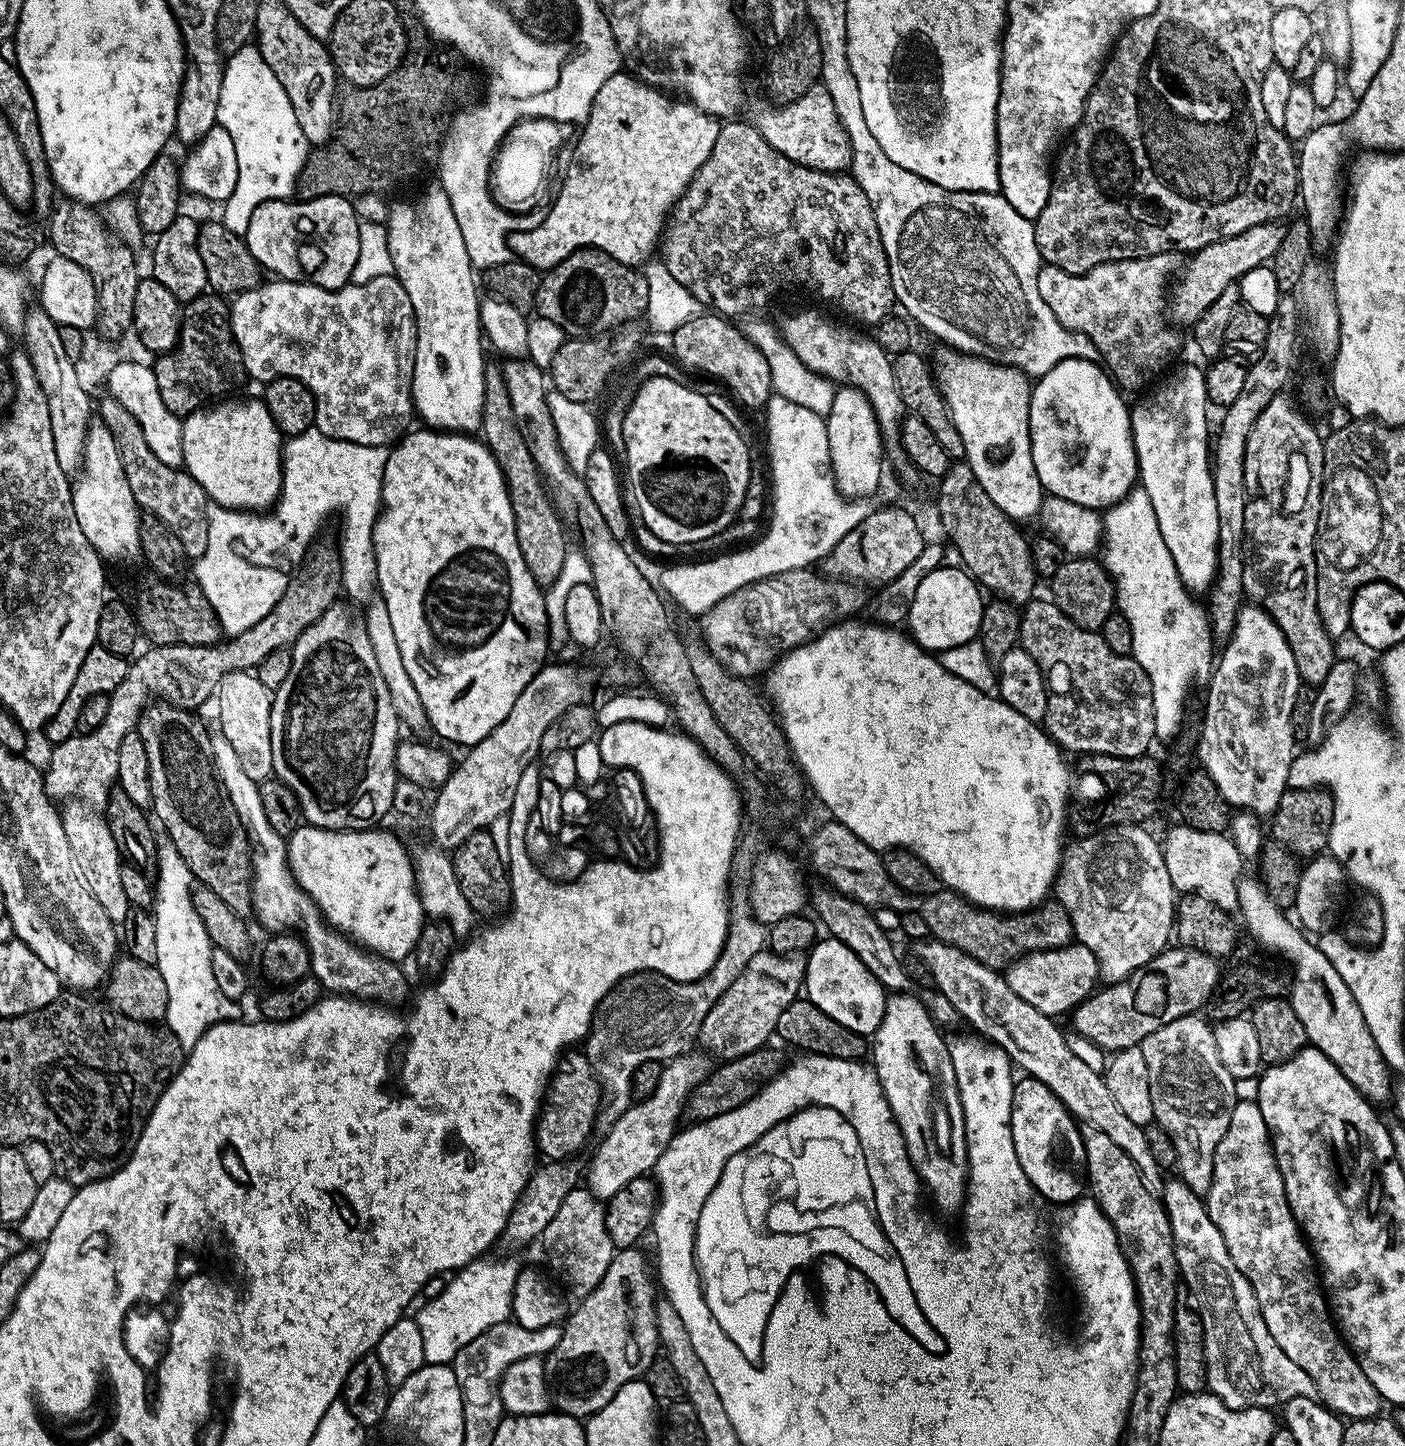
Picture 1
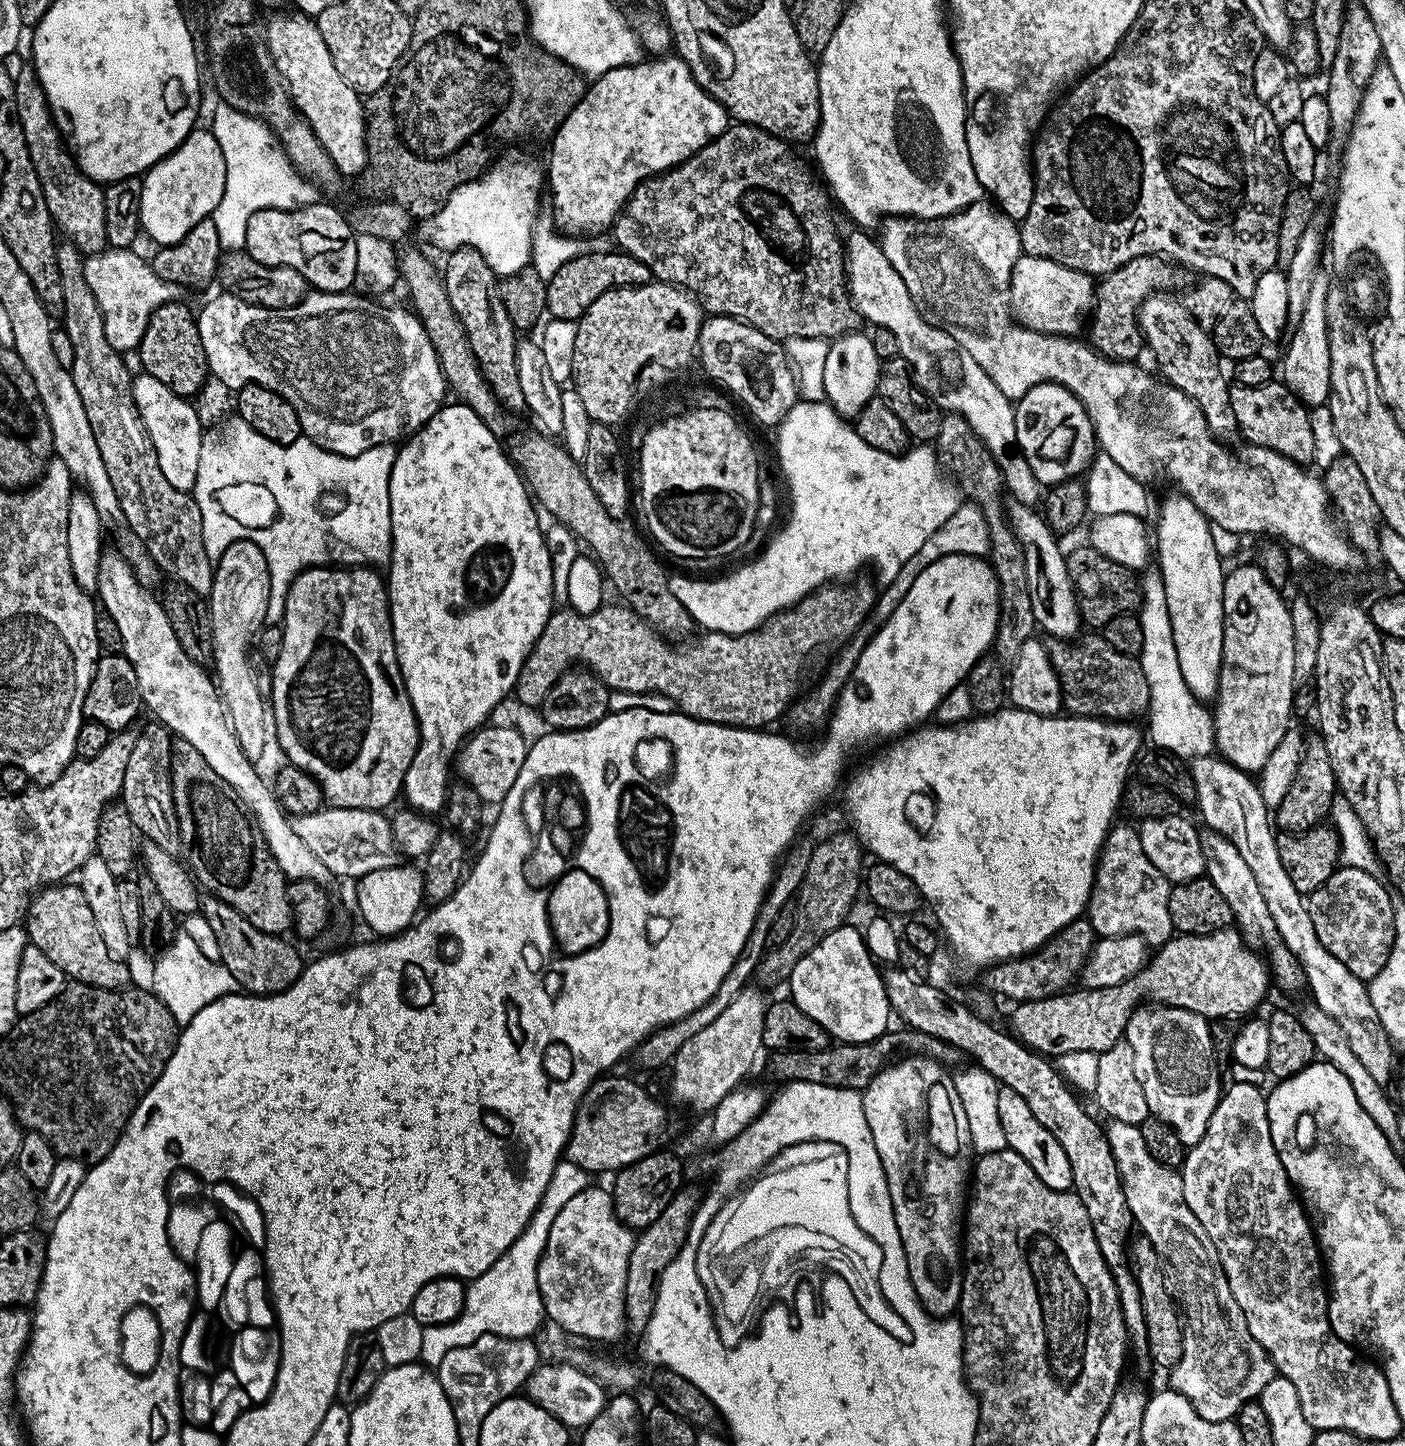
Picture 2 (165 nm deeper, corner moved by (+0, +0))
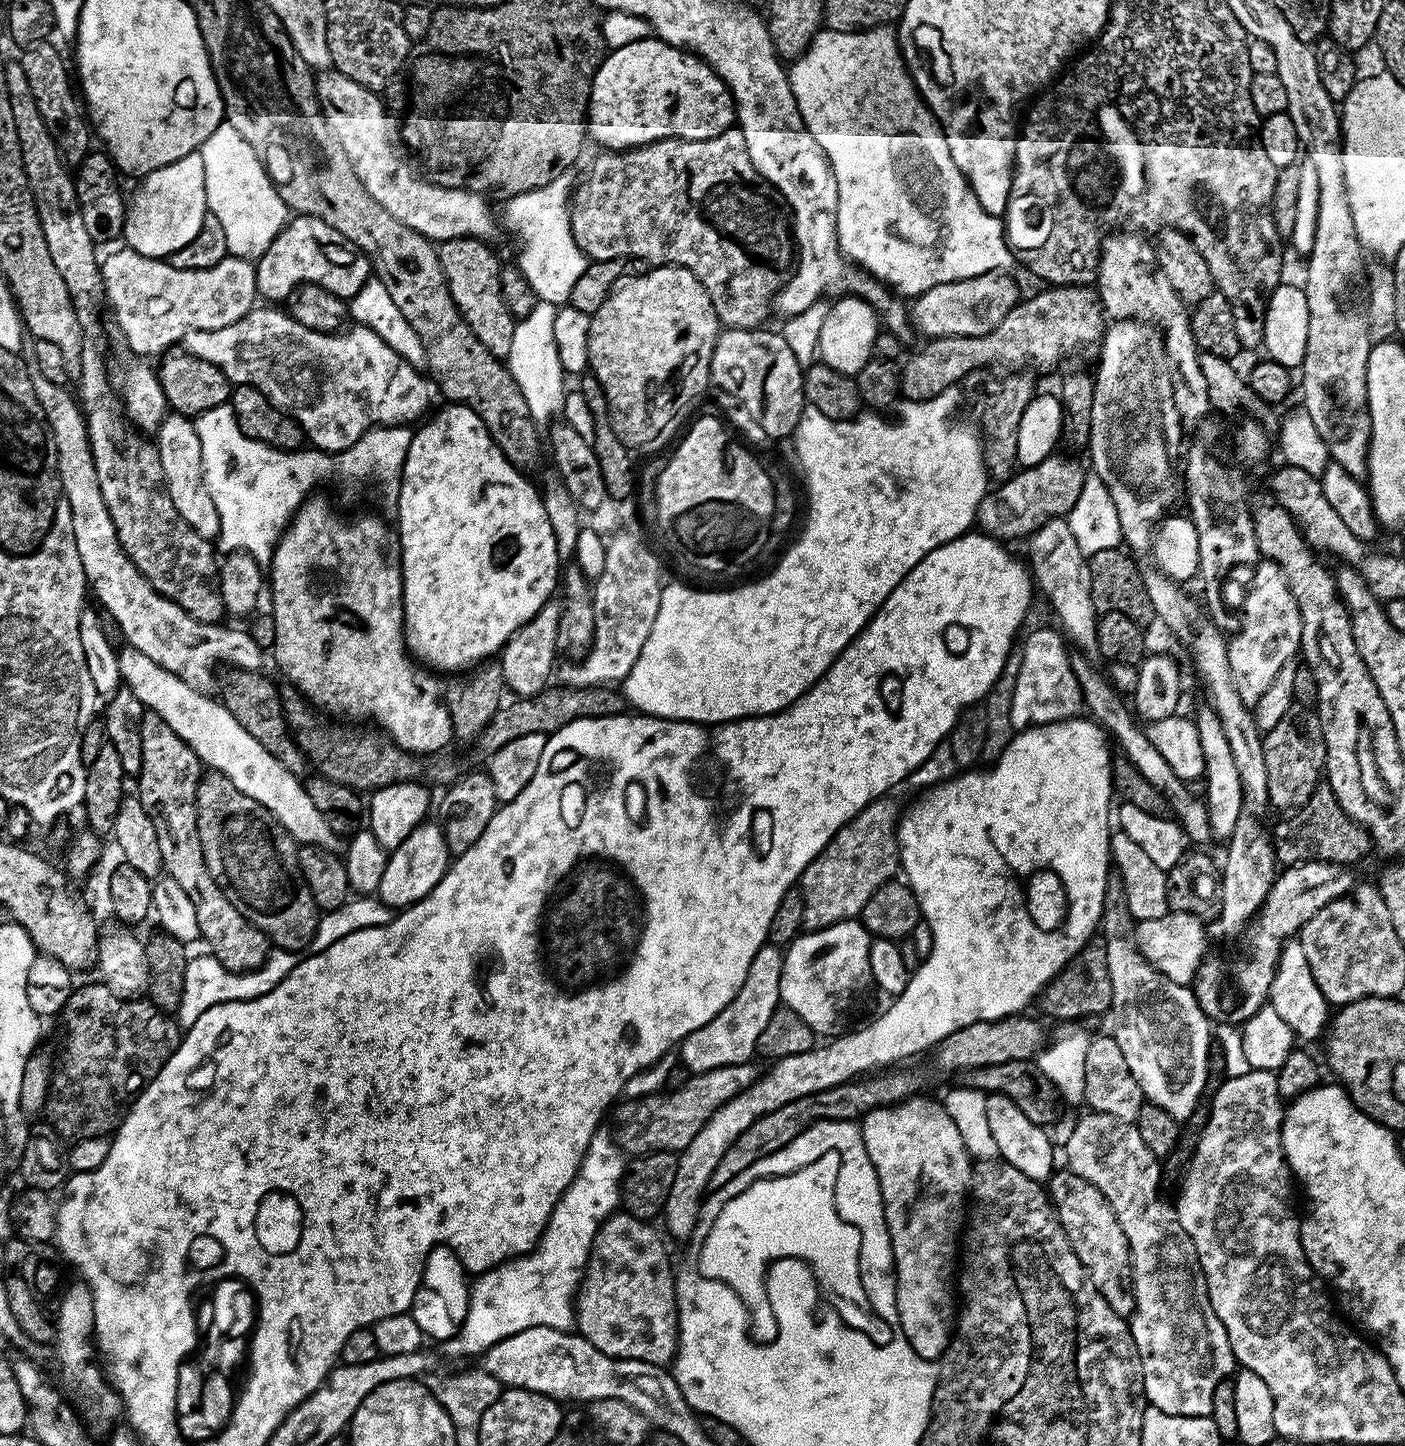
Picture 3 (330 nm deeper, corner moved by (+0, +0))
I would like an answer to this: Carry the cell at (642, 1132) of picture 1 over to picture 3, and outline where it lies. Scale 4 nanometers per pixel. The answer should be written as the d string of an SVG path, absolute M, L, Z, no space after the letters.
M766 942L754 954L754 962L750 962L750 970L746 974L746 982L742 982L742 990L706 1026L694 1030L678 1045L679 1063L689 1073L699 1074L706 1070L718 1070L718 1066L734 1066L749 1063L757 1055L756 1043L761 1036L766 1022L770 1022L770 1014L781 1007L780 983L782 982L782 966L784 952L777 945Z

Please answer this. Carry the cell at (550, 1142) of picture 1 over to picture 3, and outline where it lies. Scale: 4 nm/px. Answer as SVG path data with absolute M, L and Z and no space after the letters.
M749 1062L718 1066L718 1070L689 1075L686 1086L673 1092L641 1096L625 1103L625 1108L616 1116L614 1127L621 1149L633 1157L644 1156L647 1152L680 1153L686 1146L690 1146L694 1134L698 1134L698 1130L710 1122L714 1110L726 1106L730 1098L742 1094L742 1090L746 1090L756 1080L758 1069L754 1065Z

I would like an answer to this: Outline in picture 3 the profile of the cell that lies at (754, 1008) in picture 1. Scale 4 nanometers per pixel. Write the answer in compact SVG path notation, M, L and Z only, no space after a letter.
M892 798L867 804L853 820L846 822L830 838L827 846L806 866L798 887L802 894L802 922L810 932L829 928L844 920L854 920L870 902L870 894L888 883L900 868L900 848L896 845L898 808Z

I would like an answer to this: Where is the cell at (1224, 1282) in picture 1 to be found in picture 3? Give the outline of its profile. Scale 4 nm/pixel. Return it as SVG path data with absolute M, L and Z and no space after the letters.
M1088 1110L1085 1113L1073 1126L1064 1144L1064 1152L1068 1155L1067 1167L1102 1190L1104 1197L1112 1203L1112 1209L1128 1239L1128 1249L1132 1255L1132 1295L1136 1297L1130 1327L1142 1362L1145 1401L1166 1414L1211 1416L1214 1390L1237 1371L1238 1365L1226 1326L1218 1322L1218 1314L1214 1314L1214 1306L1210 1306L1206 1278L1200 1268L1194 1242L1190 1234L1182 1230L1175 1207L1160 1200L1161 1161L1148 1149L1146 1142L1142 1142L1142 1134L1138 1134L1135 1123L1101 1112Z

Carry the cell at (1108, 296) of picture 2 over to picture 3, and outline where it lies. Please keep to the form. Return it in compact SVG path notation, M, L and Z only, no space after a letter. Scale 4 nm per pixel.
M1048 286L1043 290L1028 301L1017 303L1005 320L986 334L937 336L924 342L899 369L899 395L908 402L932 400L947 388L956 388L959 380L966 379L975 368L988 368L991 364L1001 364L1004 370L1024 370L1029 364L1048 372L1075 352L1095 357L1106 331L1097 293L1088 286Z

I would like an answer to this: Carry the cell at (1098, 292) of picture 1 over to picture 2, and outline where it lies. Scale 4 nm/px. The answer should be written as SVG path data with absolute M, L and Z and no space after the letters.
M1022 254L1012 267L1012 275L1006 281L1008 303L1012 315L1025 328L1035 332L1048 332L1051 336L1075 337L1080 327L1085 327L1086 317L1096 303L1093 277L1087 272L1050 262L1050 258L1038 258Z

